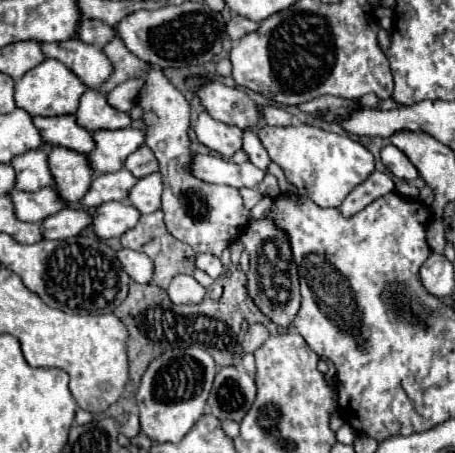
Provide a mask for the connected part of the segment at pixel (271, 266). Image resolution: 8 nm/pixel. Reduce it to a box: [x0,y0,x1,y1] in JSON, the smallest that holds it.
[241,217,301,327]

